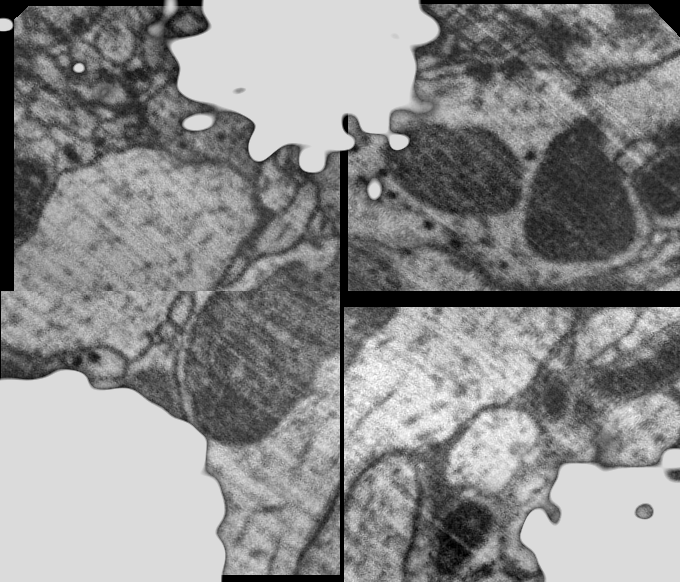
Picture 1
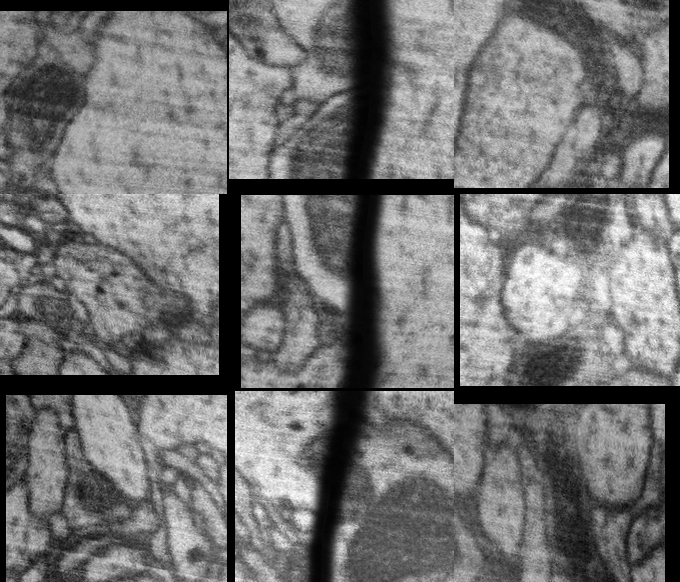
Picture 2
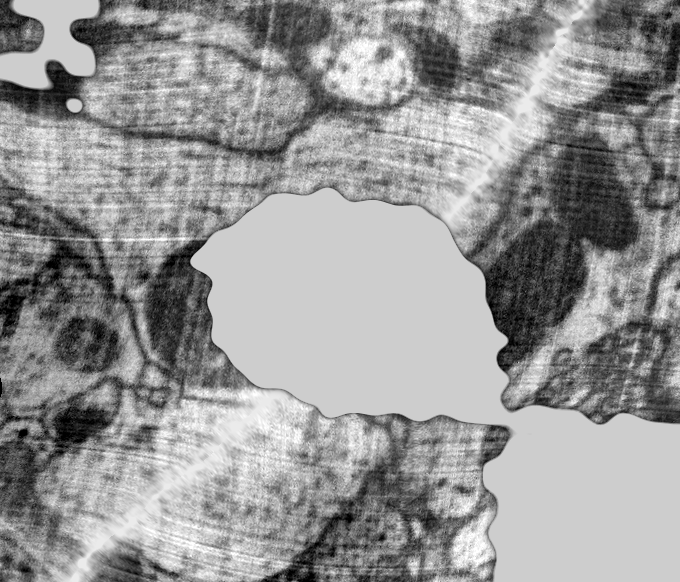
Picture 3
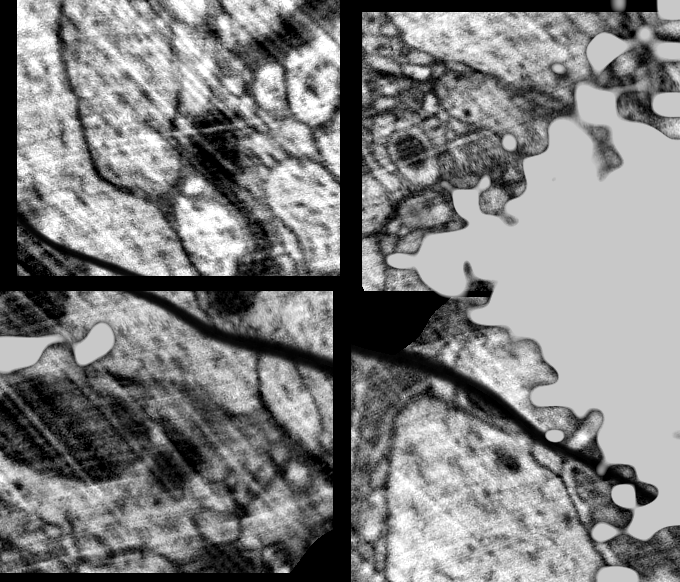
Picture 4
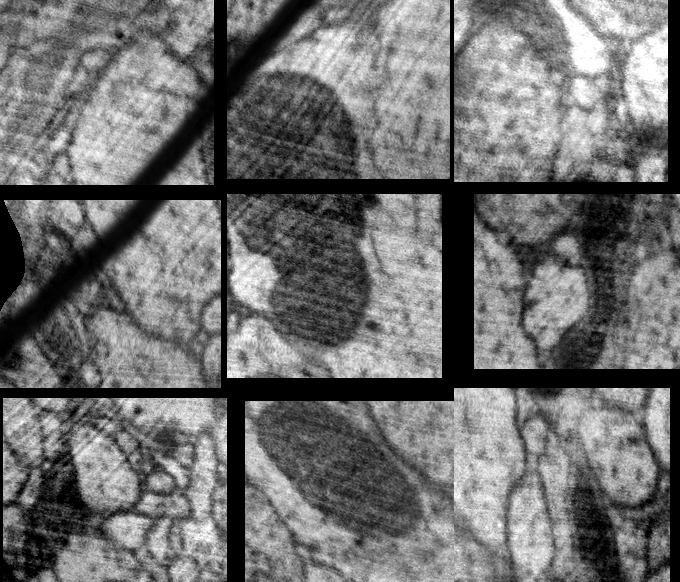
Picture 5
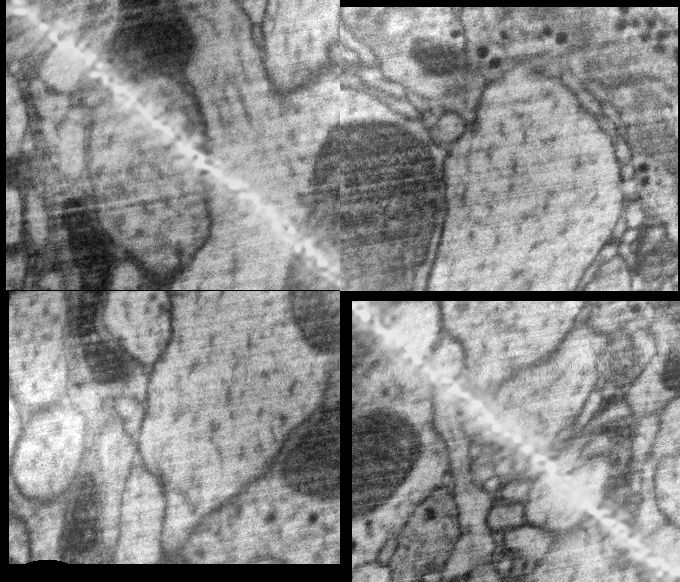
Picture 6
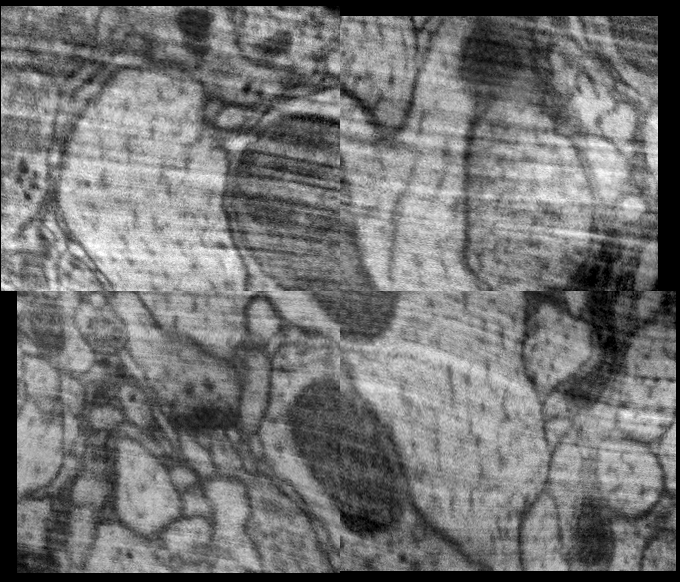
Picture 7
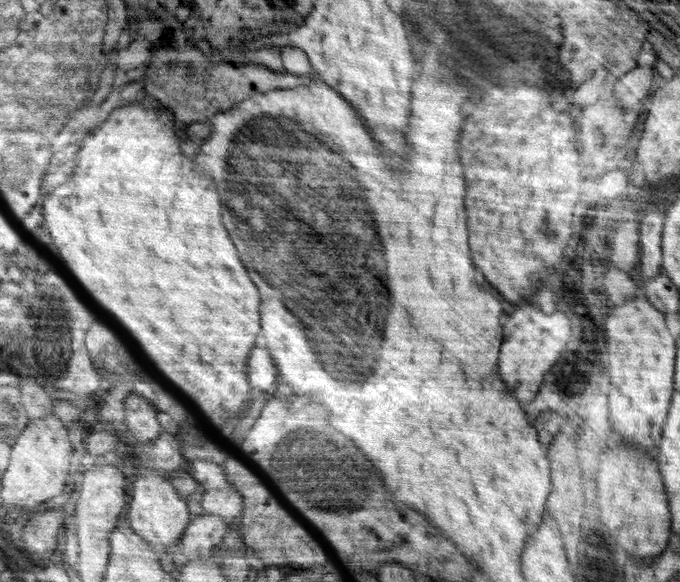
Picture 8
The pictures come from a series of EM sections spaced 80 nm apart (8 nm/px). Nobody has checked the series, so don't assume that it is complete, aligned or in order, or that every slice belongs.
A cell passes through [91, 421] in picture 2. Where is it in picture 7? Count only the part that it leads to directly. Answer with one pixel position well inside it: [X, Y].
[144, 499]

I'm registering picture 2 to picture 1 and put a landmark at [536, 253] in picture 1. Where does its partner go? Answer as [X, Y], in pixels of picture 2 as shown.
[419, 466]

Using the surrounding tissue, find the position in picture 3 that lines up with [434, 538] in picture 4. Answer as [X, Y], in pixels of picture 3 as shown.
[189, 527]

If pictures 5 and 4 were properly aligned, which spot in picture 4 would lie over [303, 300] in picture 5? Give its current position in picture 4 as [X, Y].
[15, 300]

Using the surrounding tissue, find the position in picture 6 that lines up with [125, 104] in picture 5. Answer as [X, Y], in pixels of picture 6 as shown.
[563, 114]

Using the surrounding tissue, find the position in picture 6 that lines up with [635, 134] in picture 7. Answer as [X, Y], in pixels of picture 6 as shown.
[32, 106]

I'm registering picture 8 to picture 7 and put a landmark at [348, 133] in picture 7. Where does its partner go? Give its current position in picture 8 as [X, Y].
[346, 119]

